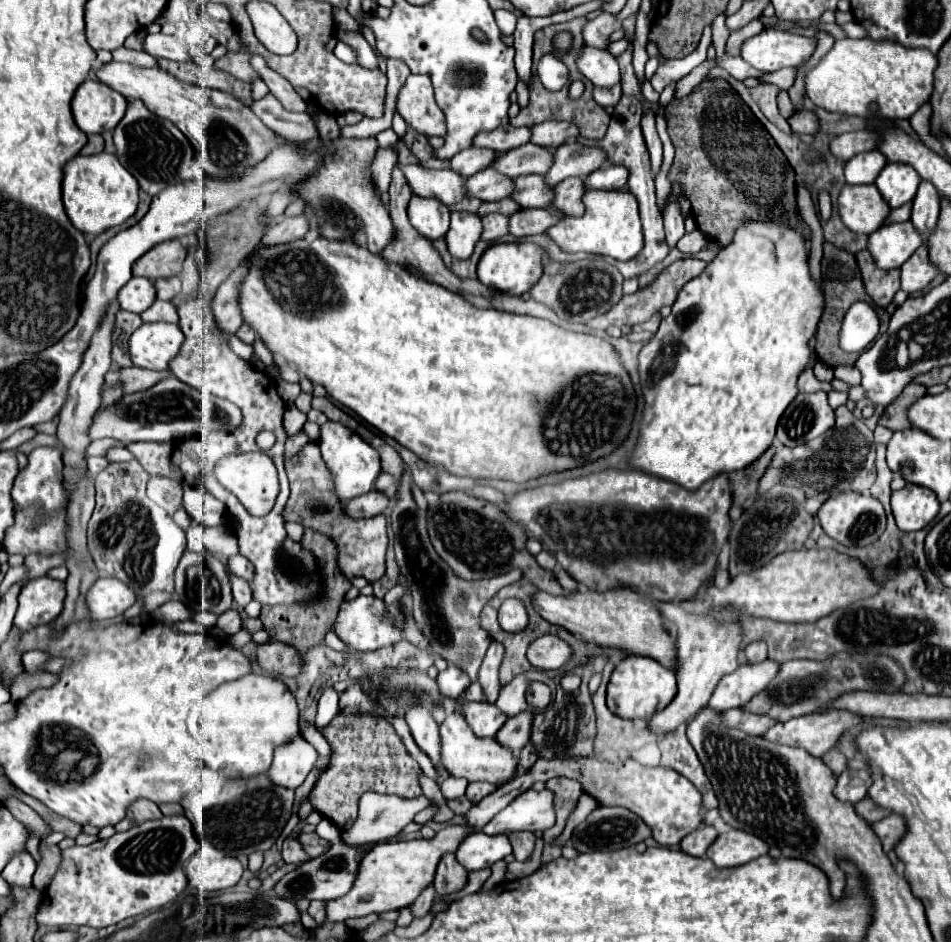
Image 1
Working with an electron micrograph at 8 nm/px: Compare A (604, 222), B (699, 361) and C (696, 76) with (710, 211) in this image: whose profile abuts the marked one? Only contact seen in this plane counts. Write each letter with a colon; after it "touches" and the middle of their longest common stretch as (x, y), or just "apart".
A: apart
B: touches (766, 221)
C: touches (690, 92)

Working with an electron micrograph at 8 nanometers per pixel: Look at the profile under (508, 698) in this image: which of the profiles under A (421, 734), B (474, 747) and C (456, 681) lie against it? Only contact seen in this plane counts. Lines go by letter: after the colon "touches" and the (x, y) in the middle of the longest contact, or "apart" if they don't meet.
A: apart
B: apart
C: apart

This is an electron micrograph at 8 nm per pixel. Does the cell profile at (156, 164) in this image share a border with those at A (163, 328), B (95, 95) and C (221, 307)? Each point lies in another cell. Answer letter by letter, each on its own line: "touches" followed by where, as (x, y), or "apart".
A: apart
B: touches (123, 117)
C: apart

